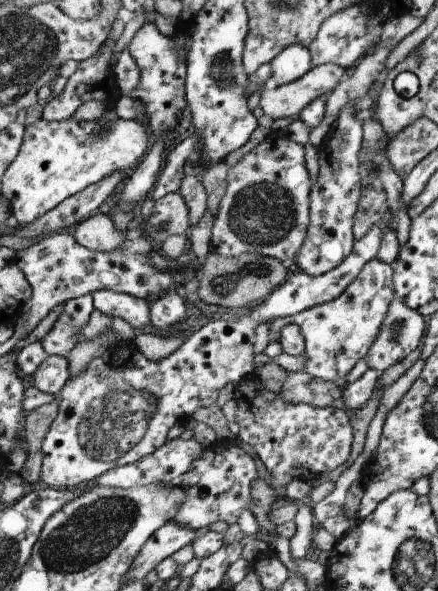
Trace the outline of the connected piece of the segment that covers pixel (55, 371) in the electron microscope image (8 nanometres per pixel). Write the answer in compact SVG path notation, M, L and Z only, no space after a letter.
M49 355L33 374L31 383L46 394L59 395L70 379L70 362L66 356Z

